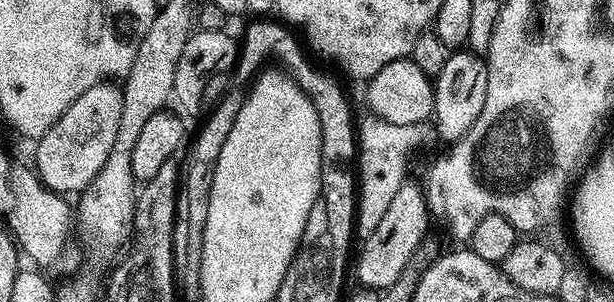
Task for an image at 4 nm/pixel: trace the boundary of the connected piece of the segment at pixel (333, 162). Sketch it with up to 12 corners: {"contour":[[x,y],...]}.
{"contour":[[286,34],[273,56],[321,122],[327,168],[352,164],[357,120],[343,88]]}

